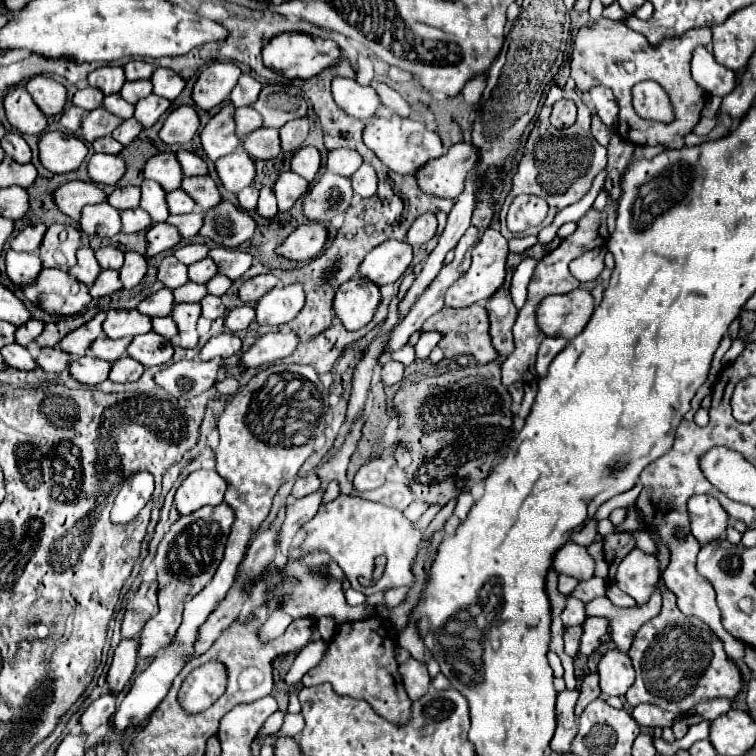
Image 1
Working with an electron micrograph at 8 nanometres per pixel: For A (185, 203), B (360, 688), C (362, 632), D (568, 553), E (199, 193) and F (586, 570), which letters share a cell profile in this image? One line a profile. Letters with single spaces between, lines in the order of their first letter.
A
B C
D F
E

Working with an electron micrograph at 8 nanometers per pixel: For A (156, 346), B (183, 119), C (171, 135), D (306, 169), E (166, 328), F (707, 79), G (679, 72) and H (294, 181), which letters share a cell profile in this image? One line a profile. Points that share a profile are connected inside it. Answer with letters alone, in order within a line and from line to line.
A
B C
D
E
F
G
H

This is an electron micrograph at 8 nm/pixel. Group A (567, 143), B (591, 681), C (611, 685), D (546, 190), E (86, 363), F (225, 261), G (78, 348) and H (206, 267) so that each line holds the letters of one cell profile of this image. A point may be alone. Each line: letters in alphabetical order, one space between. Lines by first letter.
A D
B
C
E
F
G
H

